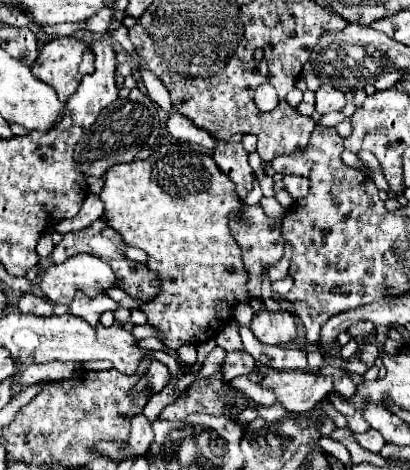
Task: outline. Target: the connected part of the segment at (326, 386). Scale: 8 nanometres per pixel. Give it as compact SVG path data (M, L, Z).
M303 370L269 372L263 376L263 386L271 388L277 394L277 402L283 404L289 412L301 414L331 394L333 378Z

